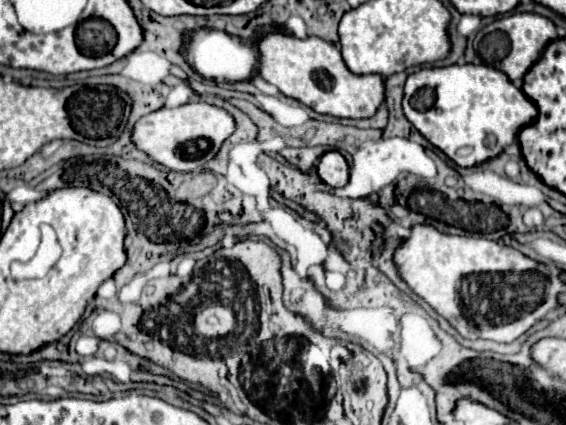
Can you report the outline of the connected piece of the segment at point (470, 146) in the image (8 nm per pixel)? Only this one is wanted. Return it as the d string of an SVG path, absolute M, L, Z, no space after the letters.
M486 64L420 68L406 80L402 106L414 128L464 168L498 156L504 146L516 142L516 132L538 116L532 100L504 72Z

